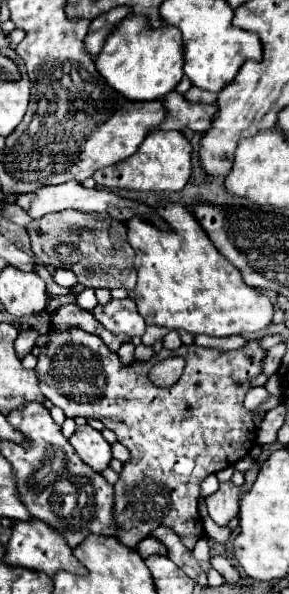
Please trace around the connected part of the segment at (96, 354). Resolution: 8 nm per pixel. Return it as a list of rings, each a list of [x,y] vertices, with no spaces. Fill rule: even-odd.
[[[77,328],[65,330],[61,334],[49,332],[49,336],[49,344],[41,348],[39,362],[35,366],[43,396],[51,400],[53,406],[61,408],[67,418],[85,416],[101,420],[131,452],[131,458],[123,464],[119,482],[115,484],[115,520],[121,528],[119,540],[125,546],[135,548],[153,528],[169,526],[179,534],[187,548],[193,548],[195,542],[203,536],[203,524],[197,512],[201,482],[209,474],[215,474],[245,458],[249,446],[255,442],[257,432],[253,414],[243,406],[243,400],[251,388],[251,382],[263,372],[267,350],[257,340],[251,340],[243,348],[231,352],[193,344],[181,346],[177,350],[161,350],[149,362],[133,362],[131,366],[123,366],[117,354],[111,352],[99,336]],[[167,356],[183,356],[187,364],[177,384],[159,388],[149,380],[149,370]]]

